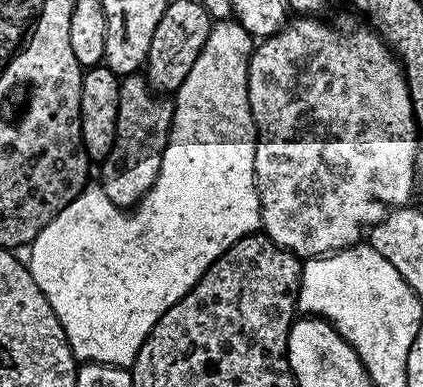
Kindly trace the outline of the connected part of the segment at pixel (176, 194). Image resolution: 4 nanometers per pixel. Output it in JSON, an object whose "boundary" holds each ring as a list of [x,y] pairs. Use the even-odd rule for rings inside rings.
{"boundary":[[[235,18],[213,22],[210,37],[206,37],[206,45],[202,45],[202,53],[198,53],[198,61],[194,61],[194,69],[186,73],[186,81],[182,81],[182,85],[174,93],[172,132],[164,150],[160,172],[154,185],[146,193],[146,197],[142,197],[142,201],[137,203],[134,209],[125,209],[114,205],[114,201],[106,197],[100,186],[86,185],[80,190],[78,197],[74,197],[74,201],[70,201],[70,205],[66,205],[66,209],[62,209],[62,213],[58,213],[58,217],[54,217],[54,221],[50,221],[50,225],[46,225],[46,229],[42,229],[42,233],[38,233],[38,237],[32,240],[30,244],[32,252],[29,253],[28,259],[26,258],[27,269],[34,277],[38,289],[42,289],[46,301],[50,301],[50,309],[58,313],[58,321],[62,321],[66,341],[70,341],[70,349],[76,354],[77,360],[84,363],[108,363],[111,367],[131,368],[138,349],[142,349],[146,337],[154,329],[162,313],[166,313],[166,309],[170,309],[179,299],[186,297],[186,293],[190,293],[190,289],[203,277],[206,269],[210,269],[210,265],[218,261],[218,257],[222,257],[222,253],[226,253],[230,245],[234,245],[242,237],[255,235],[261,230],[260,198],[254,173],[256,122],[250,113],[248,100],[248,66],[253,46],[254,36],[241,23],[237,23]]]}

